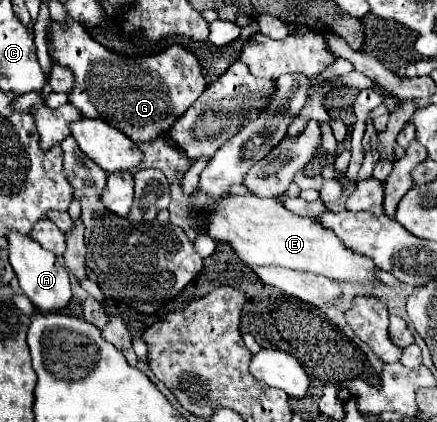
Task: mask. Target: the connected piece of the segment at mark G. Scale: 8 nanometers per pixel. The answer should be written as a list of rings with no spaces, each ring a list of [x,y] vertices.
[[[71,16],[63,22],[49,20],[47,24],[49,56],[73,72],[73,88],[67,94],[69,102],[85,118],[99,118],[119,128],[135,144],[151,142],[167,132],[179,116],[207,90],[205,74],[201,72],[199,58],[173,44],[153,56],[125,56],[107,50],[95,42],[81,24]]]

